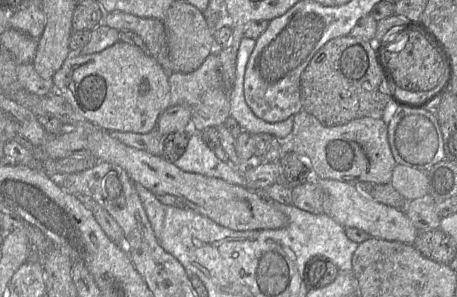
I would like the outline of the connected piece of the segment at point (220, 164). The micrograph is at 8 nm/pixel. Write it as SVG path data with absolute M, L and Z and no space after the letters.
M191 132L185 153L174 162L179 169L227 181L246 187L243 173L228 162L221 161L202 138L201 132Z

